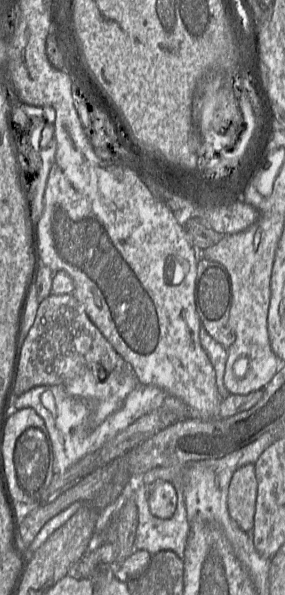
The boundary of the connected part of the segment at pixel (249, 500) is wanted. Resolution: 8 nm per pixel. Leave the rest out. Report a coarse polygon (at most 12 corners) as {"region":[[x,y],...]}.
{"region":[[254,464],[235,471],[228,489],[231,518],[254,528],[258,481]]}

